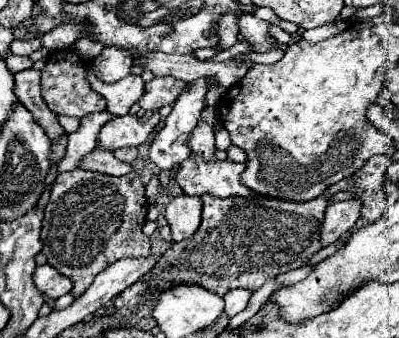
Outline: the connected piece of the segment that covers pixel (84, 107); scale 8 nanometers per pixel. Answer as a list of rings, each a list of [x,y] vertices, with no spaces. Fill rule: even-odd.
[[[72,49],[58,51],[52,59],[48,59],[48,65],[42,69],[42,95],[44,103],[54,115],[68,115],[68,117],[86,117],[96,111],[104,111],[104,99],[92,91],[90,83],[86,81],[86,67],[82,65],[80,57]]]

